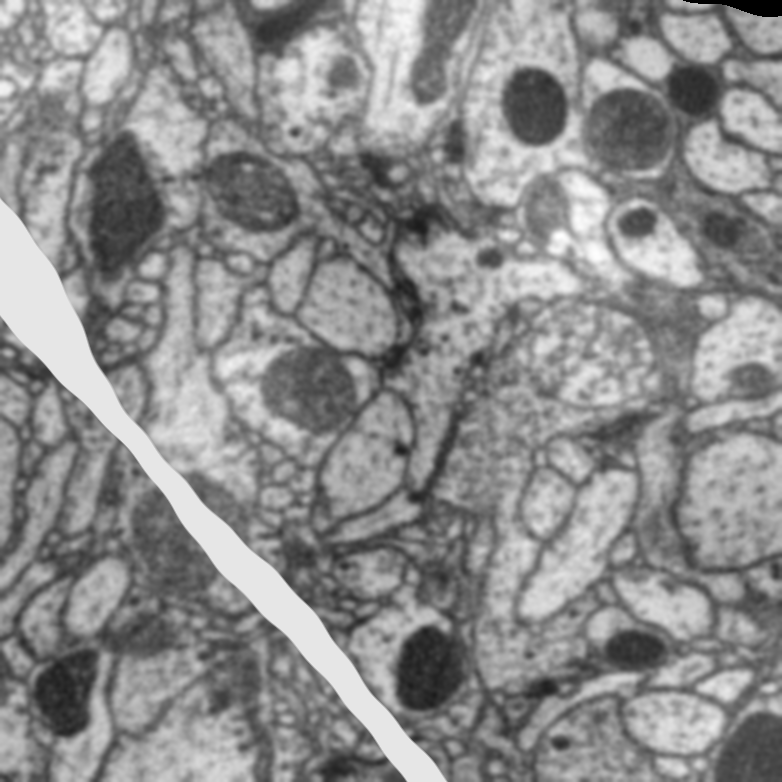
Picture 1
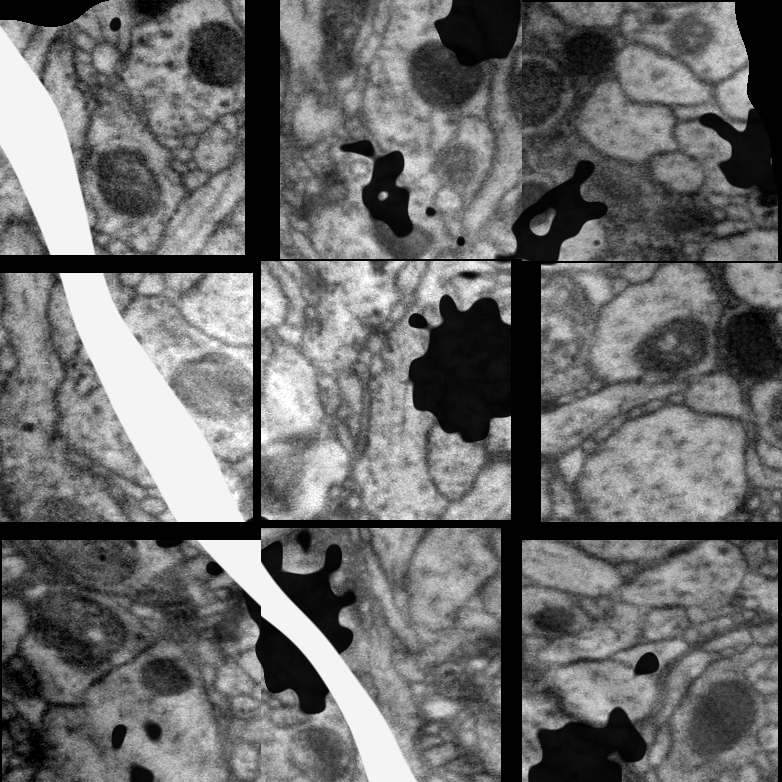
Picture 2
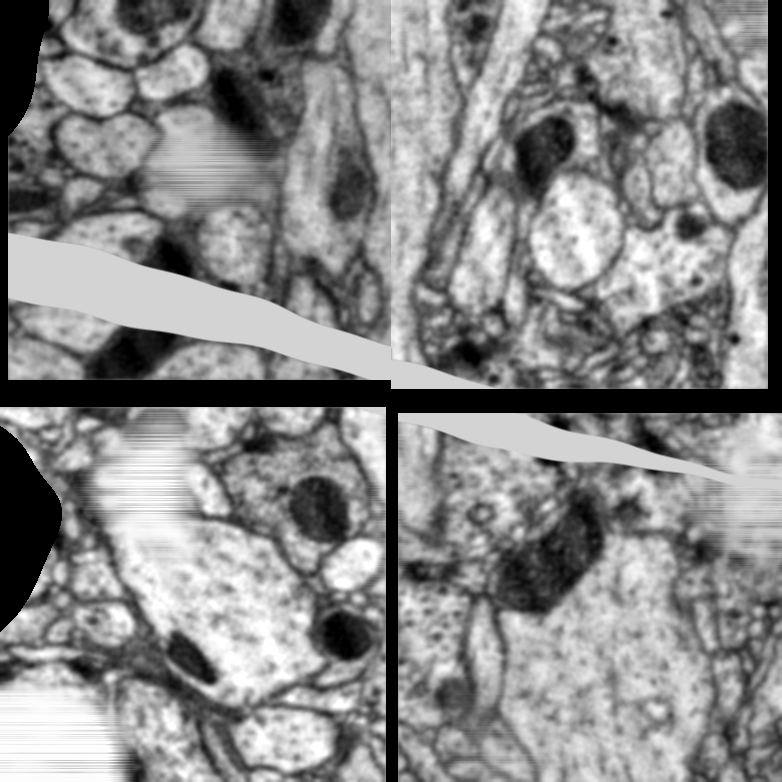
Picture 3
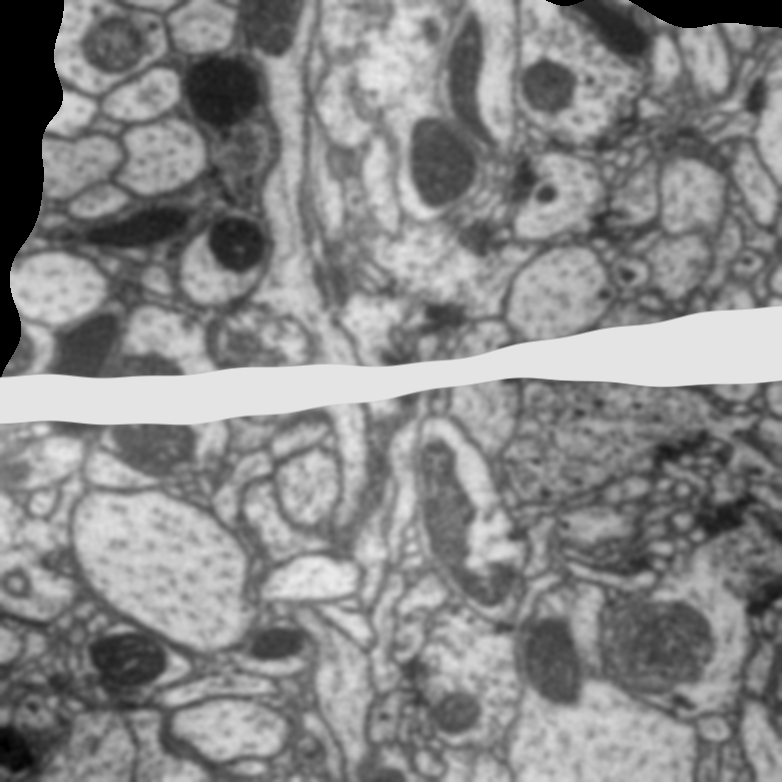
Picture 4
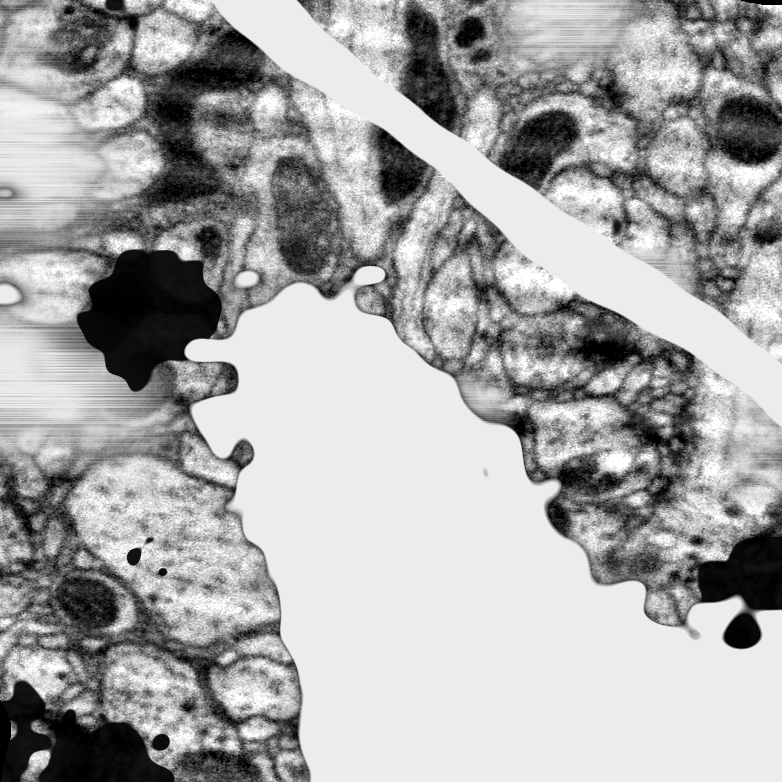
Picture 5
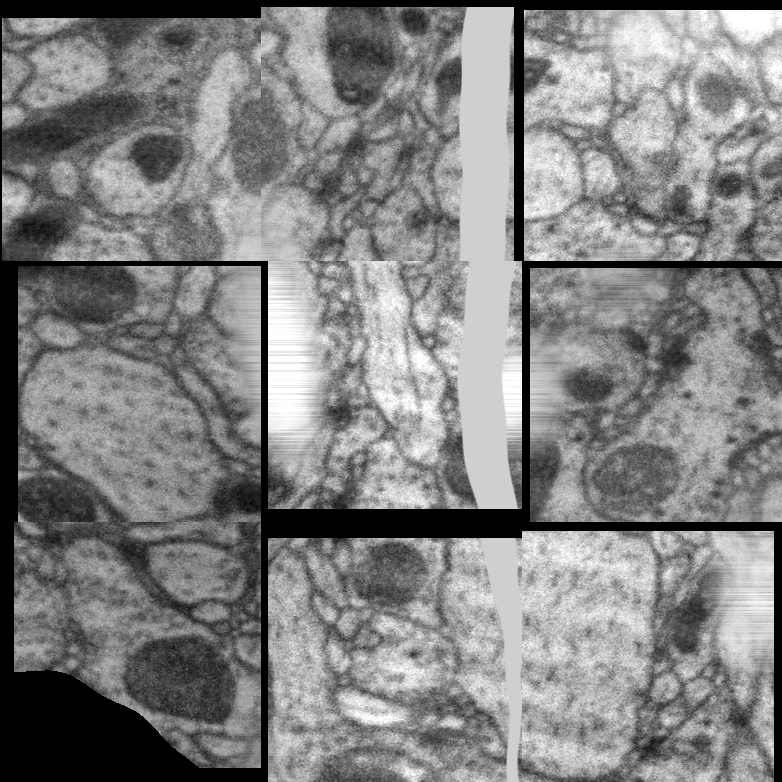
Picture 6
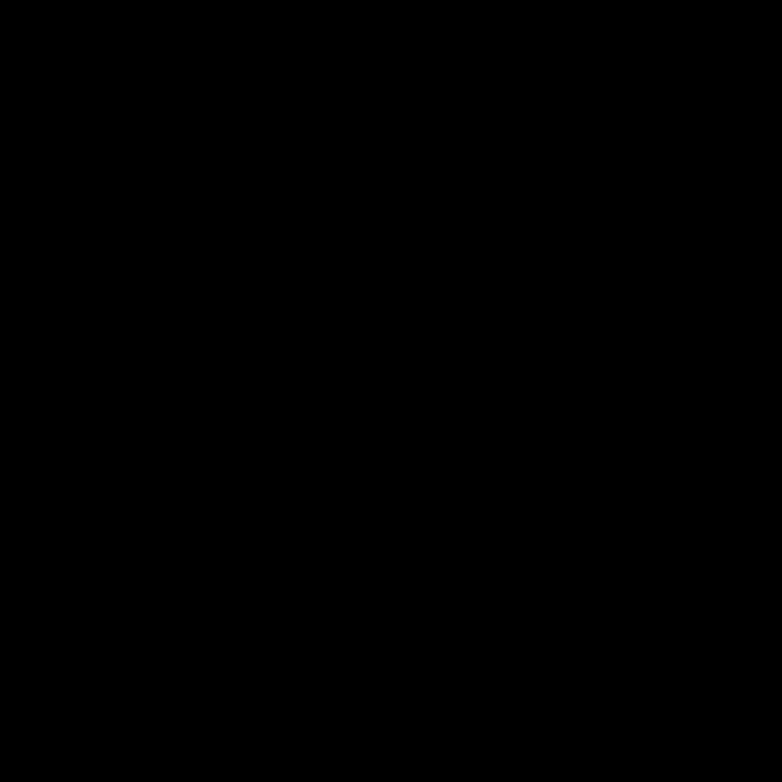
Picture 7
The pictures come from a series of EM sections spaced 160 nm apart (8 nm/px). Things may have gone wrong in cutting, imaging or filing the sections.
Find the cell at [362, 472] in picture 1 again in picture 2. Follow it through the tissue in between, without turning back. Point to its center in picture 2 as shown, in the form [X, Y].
[292, 405]

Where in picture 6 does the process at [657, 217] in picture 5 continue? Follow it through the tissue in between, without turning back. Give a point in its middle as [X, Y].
[599, 178]

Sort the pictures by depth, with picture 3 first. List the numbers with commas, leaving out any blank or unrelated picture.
3, 5, 6, 4, 2, 1

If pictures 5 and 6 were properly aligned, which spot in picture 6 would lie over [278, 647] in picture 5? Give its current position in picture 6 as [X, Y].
[240, 534]

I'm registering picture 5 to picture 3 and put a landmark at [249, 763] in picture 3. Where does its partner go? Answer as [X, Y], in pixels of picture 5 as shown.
[245, 717]

